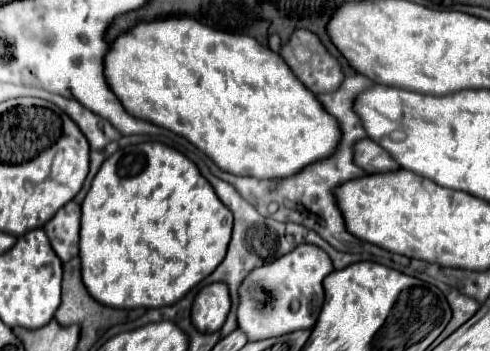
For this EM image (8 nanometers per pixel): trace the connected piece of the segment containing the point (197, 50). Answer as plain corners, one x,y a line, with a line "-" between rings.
194,18
140,22
130,32
120,34
106,52
106,82
128,114
184,136
230,174
286,178
332,154
340,140
338,122
276,52
252,36
220,32

